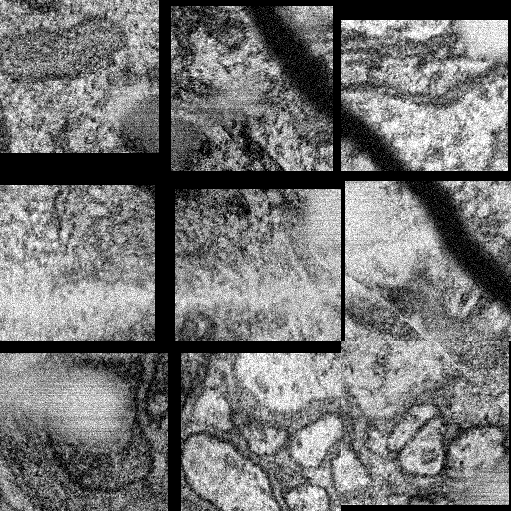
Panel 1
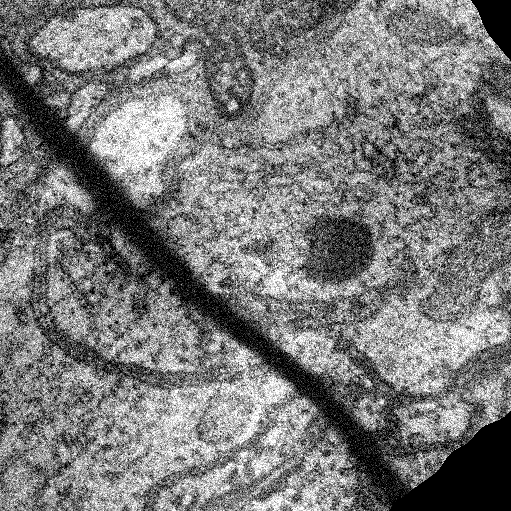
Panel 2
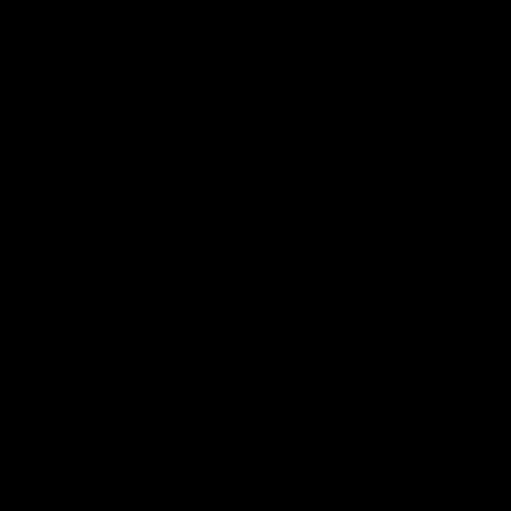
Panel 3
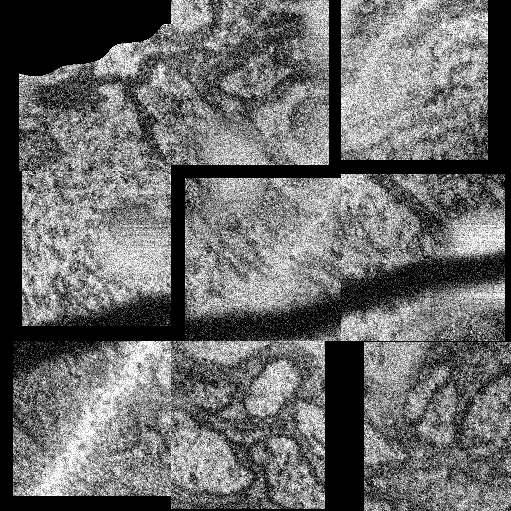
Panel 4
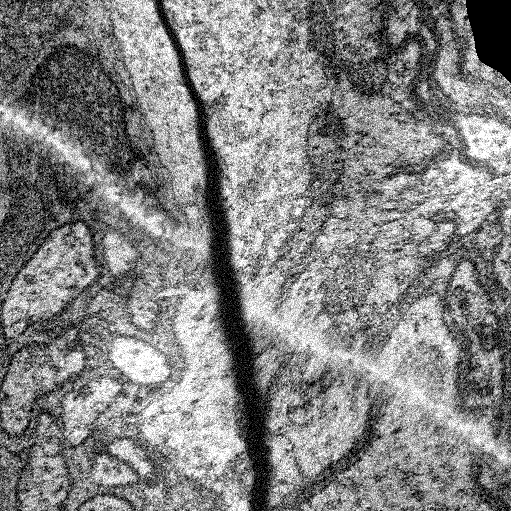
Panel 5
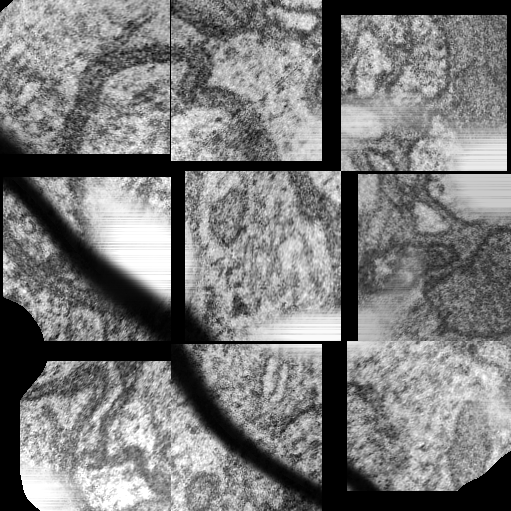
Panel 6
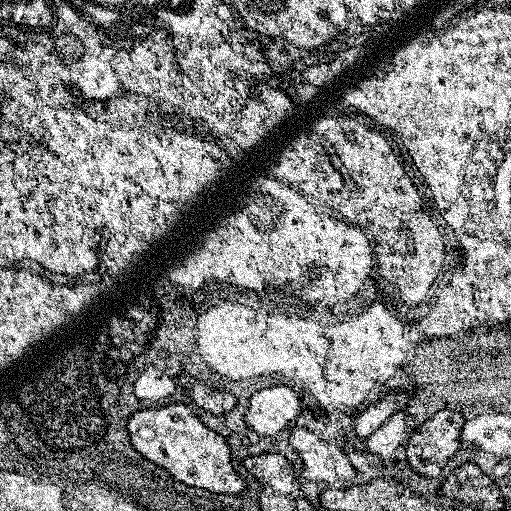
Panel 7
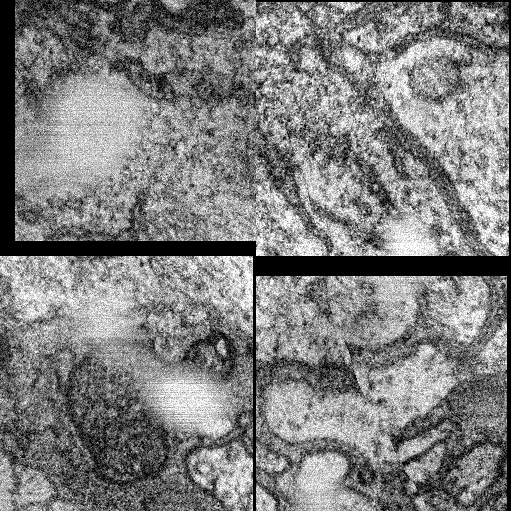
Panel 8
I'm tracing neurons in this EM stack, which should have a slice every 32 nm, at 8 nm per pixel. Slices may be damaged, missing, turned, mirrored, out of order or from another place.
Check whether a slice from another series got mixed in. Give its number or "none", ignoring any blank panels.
none

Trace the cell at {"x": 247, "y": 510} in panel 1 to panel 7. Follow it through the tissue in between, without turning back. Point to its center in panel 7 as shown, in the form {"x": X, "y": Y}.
{"x": 176, "y": 438}

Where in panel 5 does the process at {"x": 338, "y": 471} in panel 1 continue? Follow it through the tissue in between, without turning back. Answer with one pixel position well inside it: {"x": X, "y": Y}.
{"x": 80, "y": 409}

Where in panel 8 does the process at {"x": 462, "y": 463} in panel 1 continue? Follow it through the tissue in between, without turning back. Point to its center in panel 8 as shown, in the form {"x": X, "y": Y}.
{"x": 472, "y": 475}

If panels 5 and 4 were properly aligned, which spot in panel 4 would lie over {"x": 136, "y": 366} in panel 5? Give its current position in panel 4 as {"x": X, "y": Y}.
{"x": 280, "y": 390}

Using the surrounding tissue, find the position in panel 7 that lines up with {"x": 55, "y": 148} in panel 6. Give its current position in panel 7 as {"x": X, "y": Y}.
{"x": 414, "y": 148}

